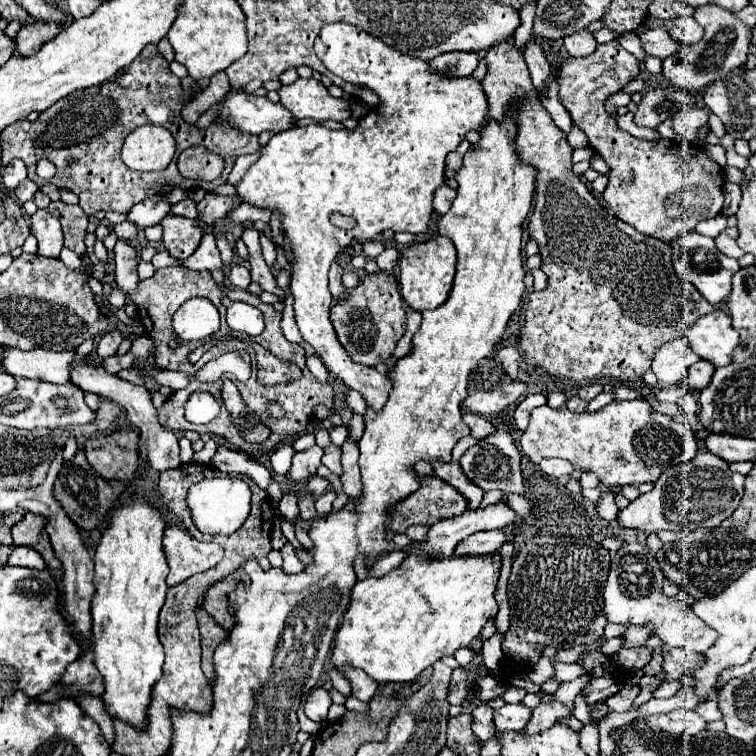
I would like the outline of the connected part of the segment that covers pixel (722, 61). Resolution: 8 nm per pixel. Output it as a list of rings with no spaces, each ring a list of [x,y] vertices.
[[[701,6],[695,10],[695,20],[703,24],[705,36],[693,46],[681,46],[673,56],[663,60],[663,76],[669,86],[683,88],[687,92],[703,92],[709,84],[729,76],[735,68],[745,64],[751,30],[745,28],[731,12],[717,6]]]

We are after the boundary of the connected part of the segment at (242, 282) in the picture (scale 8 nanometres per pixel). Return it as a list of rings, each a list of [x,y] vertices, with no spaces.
[[[235,264],[229,268],[229,282],[235,286],[235,288],[241,288],[245,290],[251,282],[251,276],[249,276],[249,270],[243,266],[243,264]]]

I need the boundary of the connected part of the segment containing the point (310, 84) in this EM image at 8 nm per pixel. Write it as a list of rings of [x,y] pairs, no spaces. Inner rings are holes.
[[[299,78],[289,86],[279,88],[281,104],[297,118],[311,118],[317,122],[345,120],[351,116],[349,104],[343,98],[335,98],[315,78]]]

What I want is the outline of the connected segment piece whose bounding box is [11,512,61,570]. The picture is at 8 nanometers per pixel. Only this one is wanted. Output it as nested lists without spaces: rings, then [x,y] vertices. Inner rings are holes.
[[[27,512],[23,516],[23,520],[17,522],[11,528],[11,534],[13,534],[13,544],[15,546],[35,548],[43,556],[49,570],[59,570],[61,568],[61,560],[55,556],[55,552],[51,548],[49,534],[45,532],[45,516]]]

